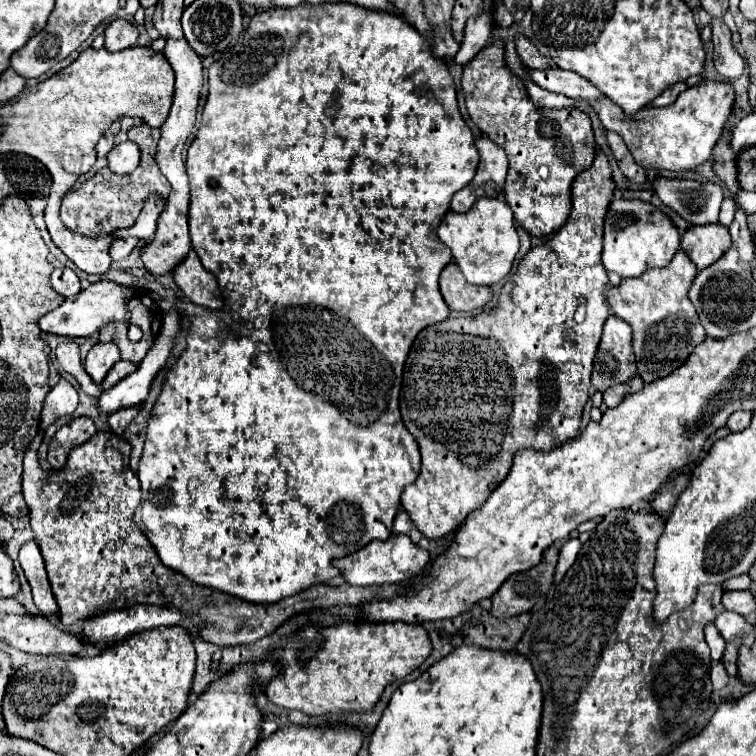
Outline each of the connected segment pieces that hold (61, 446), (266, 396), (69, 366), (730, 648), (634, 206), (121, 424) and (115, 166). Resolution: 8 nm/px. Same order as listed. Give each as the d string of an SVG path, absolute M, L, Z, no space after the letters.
M86 416L74 418L68 424L64 424L56 432L56 436L52 438L52 442L50 442L50 448L48 448L48 462L50 462L50 466L52 468L62 468L64 462L66 462L68 452L74 446L80 446L86 440L90 440L94 436L94 432L96 432L96 426Z
M348 2L348 4L300 4L296 8L272 8L272 10L264 10L264 12L258 12L256 16L252 16L252 20L250 20L248 28L244 30L244 34L240 36L240 40L236 40L236 44L230 44L220 54L220 58L214 60L214 64L208 70L208 86L210 86L208 100L204 104L198 134L192 140L192 144L188 148L188 158L186 158L186 170L188 170L188 178L190 178L190 216L188 218L190 218L192 246L194 246L196 254L200 256L204 268L214 272L218 286L224 292L226 304L218 312L196 312L196 316L194 316L196 320L192 320L190 330L188 330L188 348L180 356L180 360L174 364L174 368L170 370L170 374L164 382L162 394L152 410L152 418L150 418L148 430L146 430L146 444L144 444L144 454L140 458L140 470L138 470L138 478L142 484L142 500L134 512L136 526L148 536L148 540L156 548L162 564L176 572L182 572L184 576L188 576L192 582L196 582L200 586L208 586L208 588L226 592L230 596L236 596L236 598L242 598L248 602L270 604L270 602L278 602L282 598L294 596L314 584L330 582L332 578L336 578L336 568L332 566L332 560L344 558L344 556L364 548L372 540L390 538L392 524L394 524L394 518L398 514L398 506L400 506L400 494L402 494L404 486L412 484L420 472L420 452L418 452L416 440L406 430L406 426L400 418L400 408L398 408L400 376L402 376L402 368L404 368L408 350L410 350L416 334L422 328L426 328L428 324L448 318L450 308L446 306L446 302L438 290L438 276L440 276L442 268L452 260L452 254L450 254L450 248L446 244L442 244L440 238L436 236L436 228L440 226L440 220L444 218L444 214L450 208L450 198L458 190L462 190L466 184L470 184L470 180L474 178L476 168L478 168L478 150L474 146L474 136L460 116L460 110L456 104L456 88L454 88L448 64L444 58L434 56L430 52L432 42L434 42L434 36L424 38L412 24L408 24L406 20L402 20L400 16L396 16L392 12L370 10L370 8L352 4L352 2Z
M62 342L58 348L56 348L56 358L60 362L60 366L76 376L80 370L82 370L82 360L80 360L80 348L76 342Z
M728 644L726 652L724 652L724 666L726 666L726 670L728 670L730 676L738 676L736 660L738 660L738 648L734 644Z
M626 198L612 200L604 222L604 252L602 252L602 262L608 272L616 272L622 278L632 278L632 276L640 276L650 268L664 268L676 254L678 246L680 246L680 234L672 224L672 220L662 210L642 200L626 200Z
M136 404L136 406L130 406L130 408L122 408L122 410L118 410L118 412L112 412L112 414L108 416L110 430L112 430L114 434L122 434L122 432L128 428L128 424L138 416L140 408L142 408L142 406Z
M130 140L124 142L124 144L118 144L114 146L108 154L106 154L106 160L108 160L108 168L116 174L130 174L136 170L138 166L138 160L140 160L140 150L136 148L136 144L132 144Z

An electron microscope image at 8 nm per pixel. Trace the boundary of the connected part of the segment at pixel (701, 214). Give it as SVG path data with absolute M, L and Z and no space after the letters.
M656 178L652 182L658 198L676 210L690 224L714 224L722 204L722 188L718 184L700 184L694 180Z

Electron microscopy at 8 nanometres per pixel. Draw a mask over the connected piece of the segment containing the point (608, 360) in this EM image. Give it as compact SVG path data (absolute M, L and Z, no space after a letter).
M608 316L596 350L592 384L596 390L604 392L606 388L628 382L634 374L636 358L632 350L632 328L618 316Z

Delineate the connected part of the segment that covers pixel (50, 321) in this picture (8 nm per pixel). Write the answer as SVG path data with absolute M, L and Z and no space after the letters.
M100 280L90 284L86 290L82 290L76 296L66 298L56 310L48 312L46 316L40 318L40 328L44 332L52 332L52 334L60 334L60 336L92 336L96 330L100 330L102 326L110 324L110 322L126 322L128 324L127 336L131 342L141 340L143 333L140 328L130 323L130 312L128 312L128 300L138 296L140 290L134 286L126 286L126 284L118 284L114 280Z

